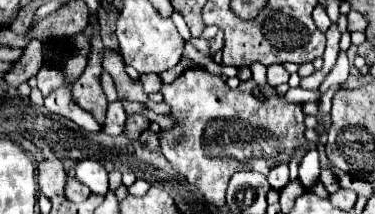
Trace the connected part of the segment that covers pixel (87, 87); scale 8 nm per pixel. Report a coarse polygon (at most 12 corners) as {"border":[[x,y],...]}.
{"border":[[101,38],[93,50],[85,72],[73,82],[75,102],[105,122],[107,98],[99,84]]}

